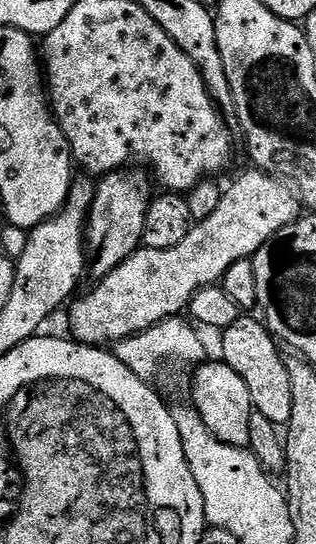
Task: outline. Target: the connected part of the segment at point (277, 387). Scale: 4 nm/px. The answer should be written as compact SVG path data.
M241 317L222 332L221 359L231 366L241 381L245 381L253 410L261 413L261 417L269 417L269 421L277 425L285 425L293 413L293 393L289 390L287 361L275 336L268 331L267 324L258 318L251 318L255 317Z

